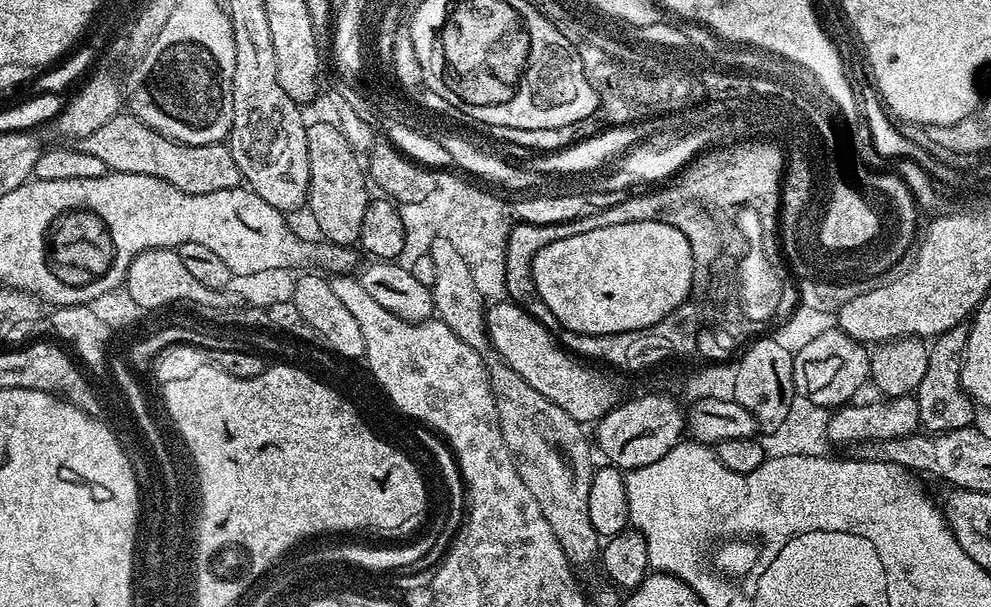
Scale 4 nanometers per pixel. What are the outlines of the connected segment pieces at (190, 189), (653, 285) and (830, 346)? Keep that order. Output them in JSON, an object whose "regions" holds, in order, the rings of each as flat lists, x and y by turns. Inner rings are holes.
{"regions":[[[131,114,115,116,110,118,104,126,98,126,98,130,94,130,94,134,90,134,83,140,82,148,83,151,94,154,94,158,106,162,108,169,113,172,153,176,186,194,214,194,214,190,230,190,231,188,239,188,242,184,238,162,234,162,234,154,227,143,203,144,202,146,179,144,177,140,166,138,158,130,146,126]],[[642,221,642,222,623,222,622,225,604,226,602,229,589,230,582,234,572,234,564,237,558,242,552,242,538,250,537,256,532,262,532,273,530,284,536,288,536,292,546,306,550,308,552,314,557,319,561,329,578,334,618,334,626,331,642,331,644,328,650,328,656,323,666,319,668,315,679,309,681,305,689,299,688,292,693,291,693,257,690,242,686,234,674,226,667,225,665,222]],[[832,326,829,332,817,331,793,355,793,386,795,395,810,398,829,410,847,405,852,396,865,383,869,383,868,362,870,352,861,341,850,338,847,332]]]}

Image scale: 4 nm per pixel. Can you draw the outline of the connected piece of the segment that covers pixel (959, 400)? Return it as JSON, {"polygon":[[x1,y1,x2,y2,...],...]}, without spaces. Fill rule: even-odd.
{"polygon":[[961,326,943,332,931,341,926,362,926,375,916,387,915,398,920,411,920,428,925,432,949,432,967,428,973,423,974,401,965,392,960,381,960,362,964,359,964,347,968,341,968,328]]}

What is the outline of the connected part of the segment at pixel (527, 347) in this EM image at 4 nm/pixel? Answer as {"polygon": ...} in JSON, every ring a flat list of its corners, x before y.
{"polygon":[[513,302,493,303,487,309,486,323,488,325,488,339,495,355,510,365,515,372,522,374,522,378,526,378,526,382,530,382,530,386,534,386,534,390,538,390,538,394,546,394,546,398,550,398,550,402,554,402,555,405,566,410,571,418,579,422,587,422,586,420,598,422,611,408,615,408,617,404,621,403,620,388,607,376,607,374,609,375,607,371,569,354,563,347,557,346,555,348,552,345,553,333,544,328,535,318,529,316,519,304]]}

